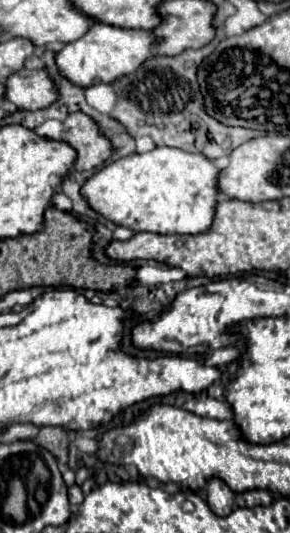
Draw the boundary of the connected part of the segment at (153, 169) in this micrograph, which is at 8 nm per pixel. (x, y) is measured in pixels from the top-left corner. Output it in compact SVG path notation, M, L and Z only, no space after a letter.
M155 147L153 151L133 153L105 165L83 183L81 195L93 211L115 225L161 235L197 235L207 231L213 223L217 175L219 169L201 153Z

